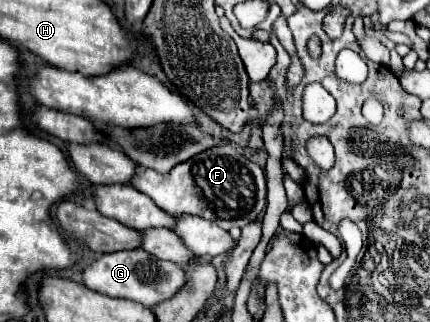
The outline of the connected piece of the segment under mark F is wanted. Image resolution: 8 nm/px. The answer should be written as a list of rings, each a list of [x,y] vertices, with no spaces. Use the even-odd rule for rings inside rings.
[[[219,145],[215,149],[203,151],[193,159],[173,167],[173,173],[169,175],[157,175],[149,169],[137,171],[131,179],[131,185],[137,191],[149,195],[157,203],[157,207],[169,215],[199,215],[207,221],[217,223],[225,231],[257,221],[267,205],[265,171],[249,159],[241,159],[241,153],[231,145]]]

